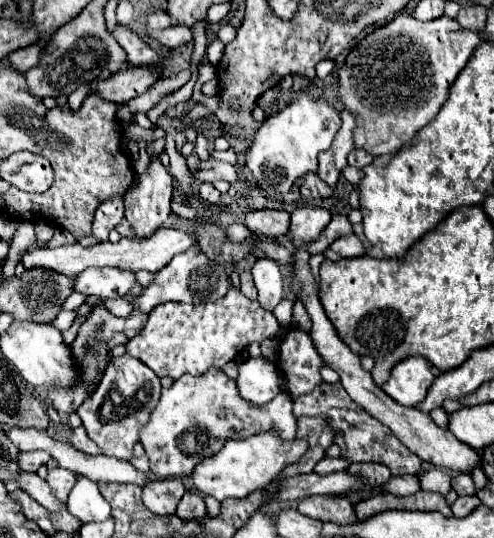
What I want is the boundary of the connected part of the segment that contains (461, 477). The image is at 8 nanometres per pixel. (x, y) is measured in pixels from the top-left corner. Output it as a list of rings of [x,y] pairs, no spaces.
[[[457,474],[451,478],[451,488],[459,494],[459,496],[469,496],[475,494],[475,486],[473,486],[473,478],[469,474]]]

